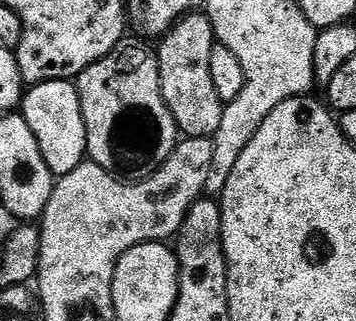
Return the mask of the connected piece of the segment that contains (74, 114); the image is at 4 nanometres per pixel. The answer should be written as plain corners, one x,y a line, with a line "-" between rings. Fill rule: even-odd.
48,81
28,86
24,90
19,112
25,118
27,127
31,127
31,135
35,135
35,143
39,143
39,151
43,151
43,159
54,178
75,171
75,167
87,160
87,127
83,123
83,111
73,81

